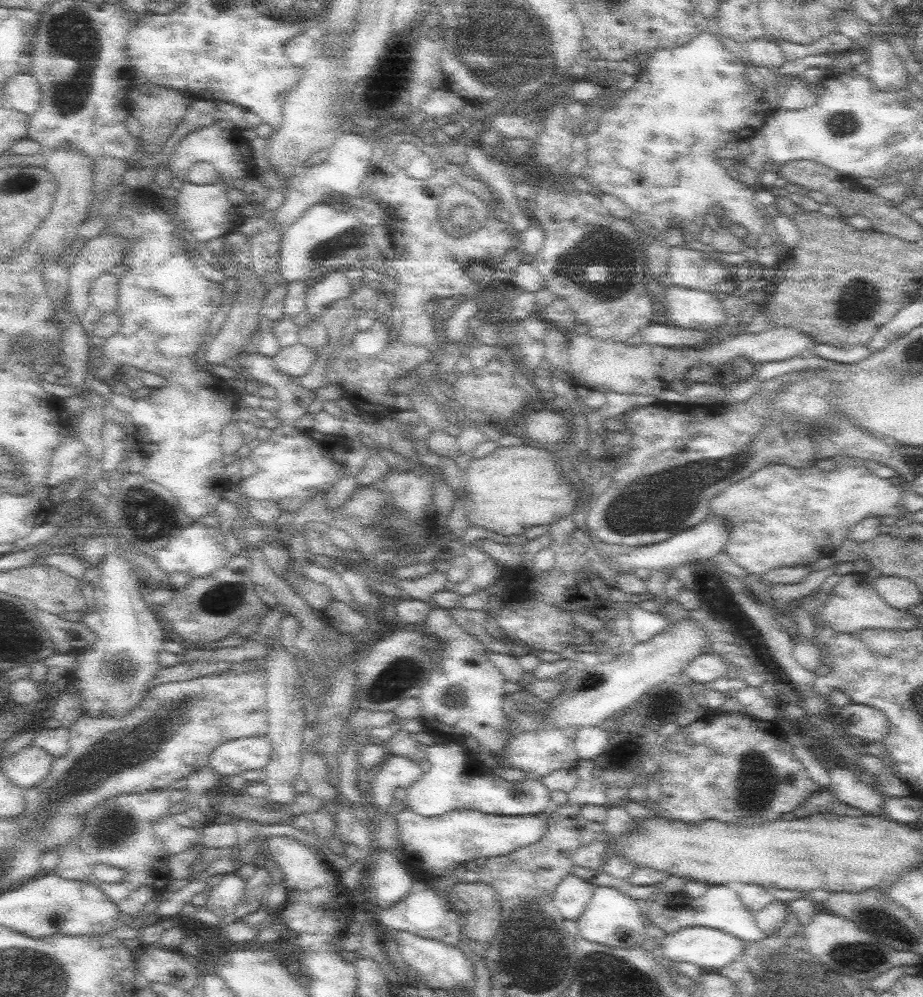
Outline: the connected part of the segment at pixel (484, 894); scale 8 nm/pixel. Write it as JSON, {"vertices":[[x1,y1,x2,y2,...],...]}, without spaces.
{"vertices":[[460,880,453,886,451,897,466,911,468,937,478,943,490,944,501,923,499,892,481,880,472,883]]}

